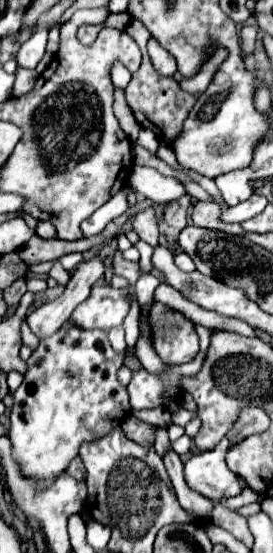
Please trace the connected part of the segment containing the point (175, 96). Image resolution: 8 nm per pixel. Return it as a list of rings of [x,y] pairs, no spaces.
[[[132,19],[130,27],[126,27],[126,31],[138,43],[138,47],[142,51],[142,65],[140,65],[140,69],[136,73],[132,73],[132,79],[130,79],[128,87],[126,87],[126,101],[128,101],[136,121],[140,123],[140,127],[144,127],[144,123],[146,123],[148,127],[152,127],[158,133],[162,143],[170,145],[180,135],[182,125],[184,125],[188,113],[192,111],[198,95],[186,93],[176,79],[156,73],[156,69],[154,69],[154,65],[152,65],[148,53],[146,53],[146,41],[150,39],[150,33],[146,31],[146,27],[142,23]]]

